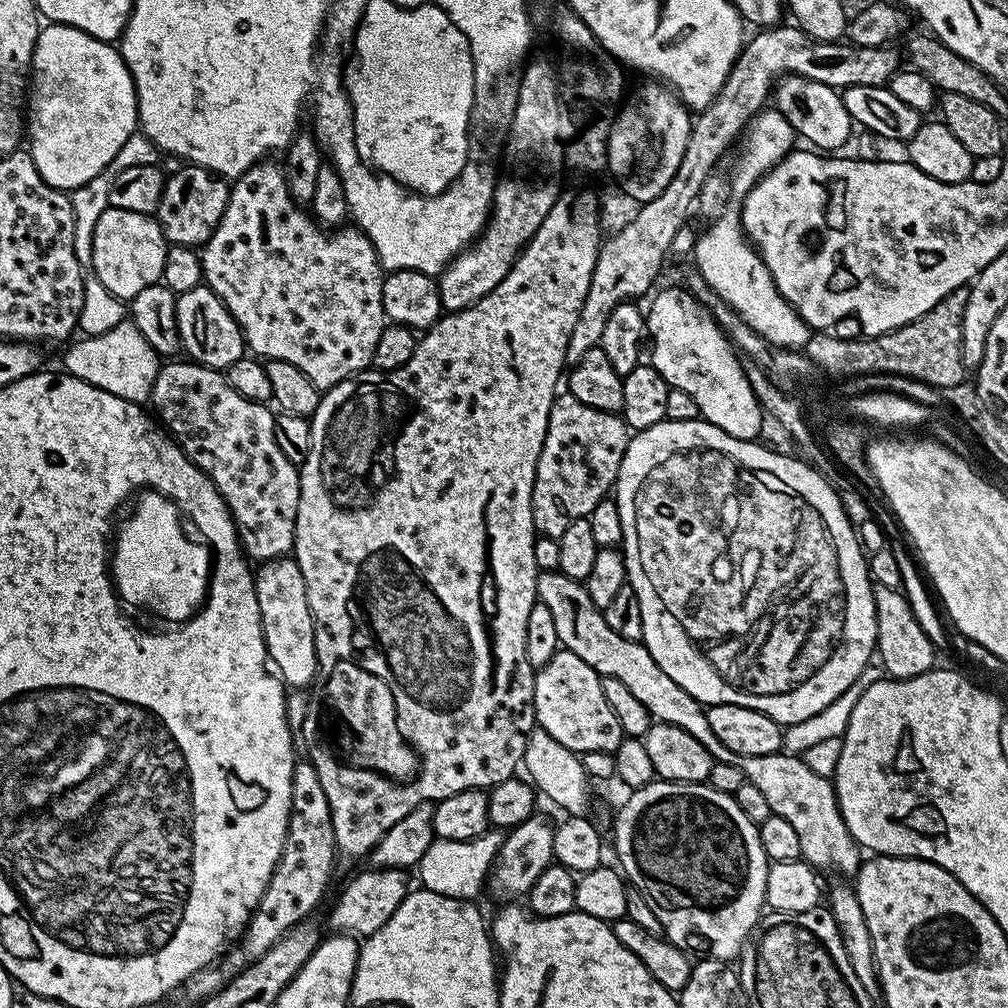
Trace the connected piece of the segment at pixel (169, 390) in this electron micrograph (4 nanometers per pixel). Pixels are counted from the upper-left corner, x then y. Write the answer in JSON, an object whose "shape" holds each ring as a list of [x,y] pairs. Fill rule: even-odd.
{"shape":[[[168,362],[156,375],[150,404],[156,407],[159,423],[170,433],[180,449],[214,482],[216,492],[228,507],[232,523],[240,533],[240,543],[249,561],[276,560],[293,551],[296,543],[296,515],[300,497],[300,473],[297,465],[282,454],[274,438],[276,416],[268,404],[250,402],[228,385],[223,371],[207,368],[205,364]]]}

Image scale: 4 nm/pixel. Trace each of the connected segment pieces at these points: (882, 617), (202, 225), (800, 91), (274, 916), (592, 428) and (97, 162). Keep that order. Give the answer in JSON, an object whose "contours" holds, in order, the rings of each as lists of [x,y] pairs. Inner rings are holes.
{"contours":[[[[877,584],[872,593],[876,607],[876,652],[881,669],[893,680],[909,680],[932,671],[937,663],[936,648],[927,630],[920,625],[911,602],[903,596],[903,591]]],[[[185,163],[180,167],[184,168],[178,169],[173,176],[169,175],[165,179],[160,205],[156,208],[154,216],[159,220],[165,241],[169,245],[199,249],[208,243],[218,222],[222,222],[222,214],[228,205],[230,184],[227,179],[196,164]]],[[[781,76],[774,89],[774,108],[790,122],[793,133],[804,140],[809,140],[816,150],[840,148],[848,140],[854,129],[852,116],[846,110],[843,95],[837,89],[822,82],[807,80],[801,76]]],[[[311,762],[297,763],[292,772],[292,813],[288,823],[288,837],[274,874],[248,920],[248,927],[244,929],[244,934],[235,947],[219,961],[218,966],[203,968],[198,975],[182,985],[182,992],[193,1002],[213,996],[247,964],[253,964],[255,960],[262,958],[262,954],[266,954],[270,946],[281,940],[294,925],[309,919],[332,880],[332,867],[336,860],[338,861],[338,853],[334,842],[332,815],[328,809],[326,794],[318,782],[318,774]]],[[[571,394],[557,395],[532,487],[532,521],[540,536],[559,540],[570,522],[587,518],[609,495],[628,449],[630,429],[623,415],[594,410]]],[[[53,24],[41,27],[34,54],[32,55],[32,70],[30,73],[30,95],[26,100],[26,140],[32,143],[30,155],[34,166],[38,166],[38,174],[50,186],[61,190],[73,190],[90,182],[95,175],[101,174],[106,169],[108,163],[121,150],[123,143],[130,138],[132,132],[137,131],[138,117],[136,114],[136,87],[132,81],[130,70],[124,64],[124,59],[120,57],[119,51],[111,43],[103,40],[95,40],[90,34],[86,34],[81,28],[71,28],[68,24]]]]}

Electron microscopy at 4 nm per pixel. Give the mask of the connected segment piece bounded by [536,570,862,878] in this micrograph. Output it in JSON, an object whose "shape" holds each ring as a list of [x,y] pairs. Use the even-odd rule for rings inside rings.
{"shape":[[[559,570],[541,571],[536,578],[536,598],[550,609],[563,651],[578,654],[578,658],[582,658],[582,662],[586,662],[586,666],[593,668],[601,678],[618,678],[618,682],[622,682],[622,686],[626,686],[626,690],[630,690],[630,694],[634,694],[634,698],[646,706],[653,721],[678,726],[686,730],[686,734],[694,734],[694,738],[706,746],[713,761],[736,763],[745,781],[762,790],[766,802],[770,802],[772,815],[786,818],[786,822],[794,826],[798,843],[802,845],[801,857],[813,868],[833,868],[848,878],[855,877],[862,863],[862,849],[842,818],[836,801],[836,789],[829,777],[827,780],[822,773],[815,772],[804,761],[807,759],[783,750],[761,756],[736,757],[734,750],[722,746],[722,742],[718,742],[718,734],[710,730],[705,705],[693,700],[686,690],[682,690],[682,686],[678,686],[678,682],[674,682],[674,678],[670,678],[670,674],[662,670],[662,666],[658,666],[658,662],[654,662],[644,643],[614,634],[606,623],[603,611],[590,602],[590,594],[581,581],[571,580]]]}

